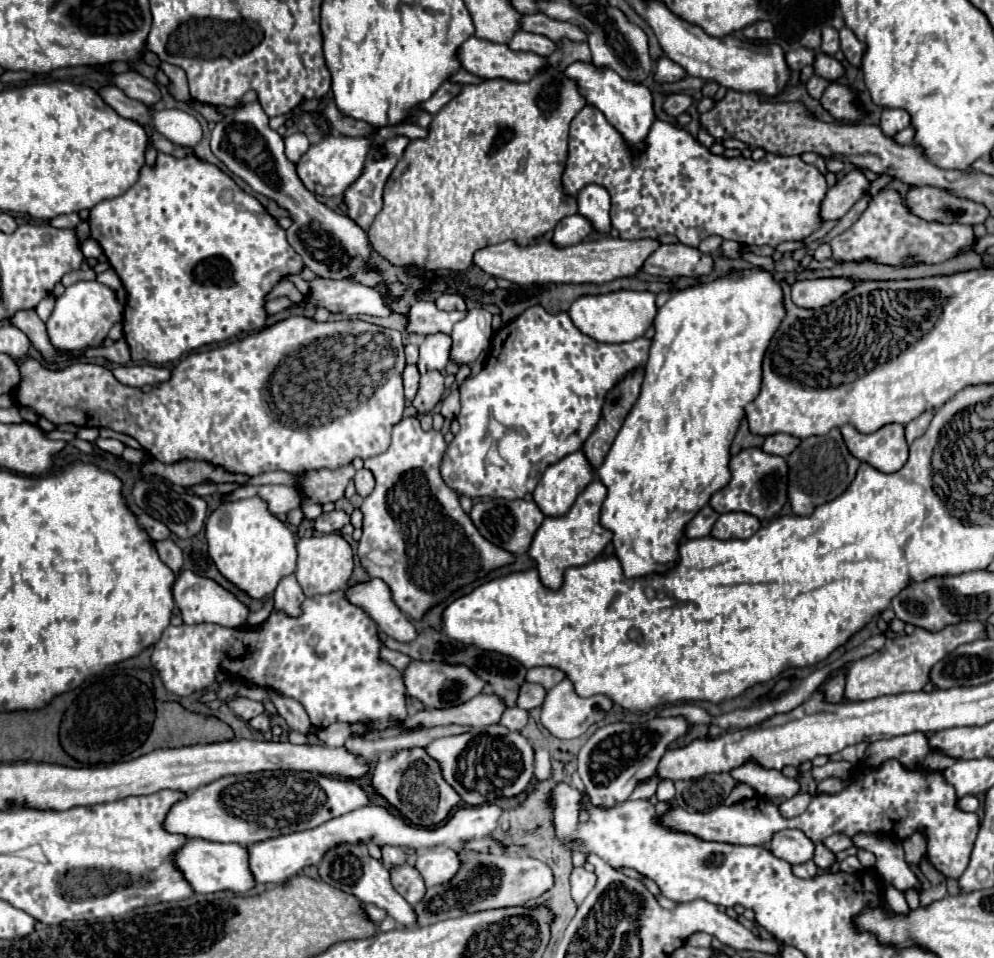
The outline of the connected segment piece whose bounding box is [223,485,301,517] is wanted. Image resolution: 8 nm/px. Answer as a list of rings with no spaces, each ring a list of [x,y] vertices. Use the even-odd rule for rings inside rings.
[[[246,485],[238,487],[229,494],[227,498],[223,495],[223,501],[237,501],[248,497],[261,497],[269,511],[277,517],[285,515],[291,509],[297,509],[301,505],[301,497],[293,487],[287,485]]]

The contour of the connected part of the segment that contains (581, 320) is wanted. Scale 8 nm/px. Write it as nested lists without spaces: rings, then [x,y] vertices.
[[[613,291],[605,295],[585,295],[573,301],[569,317],[575,327],[601,343],[625,343],[643,337],[657,315],[655,295],[649,291]]]

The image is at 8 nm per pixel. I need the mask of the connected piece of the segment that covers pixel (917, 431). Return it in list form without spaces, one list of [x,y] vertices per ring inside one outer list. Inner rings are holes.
[[[925,411],[925,413],[921,413],[917,419],[913,419],[911,423],[905,425],[907,443],[913,443],[915,439],[919,439],[919,437],[925,435],[925,431],[927,431],[927,427],[929,427],[933,415],[935,415],[935,411]]]

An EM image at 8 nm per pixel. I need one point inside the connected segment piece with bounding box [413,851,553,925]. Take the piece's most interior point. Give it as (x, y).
(486, 880)

